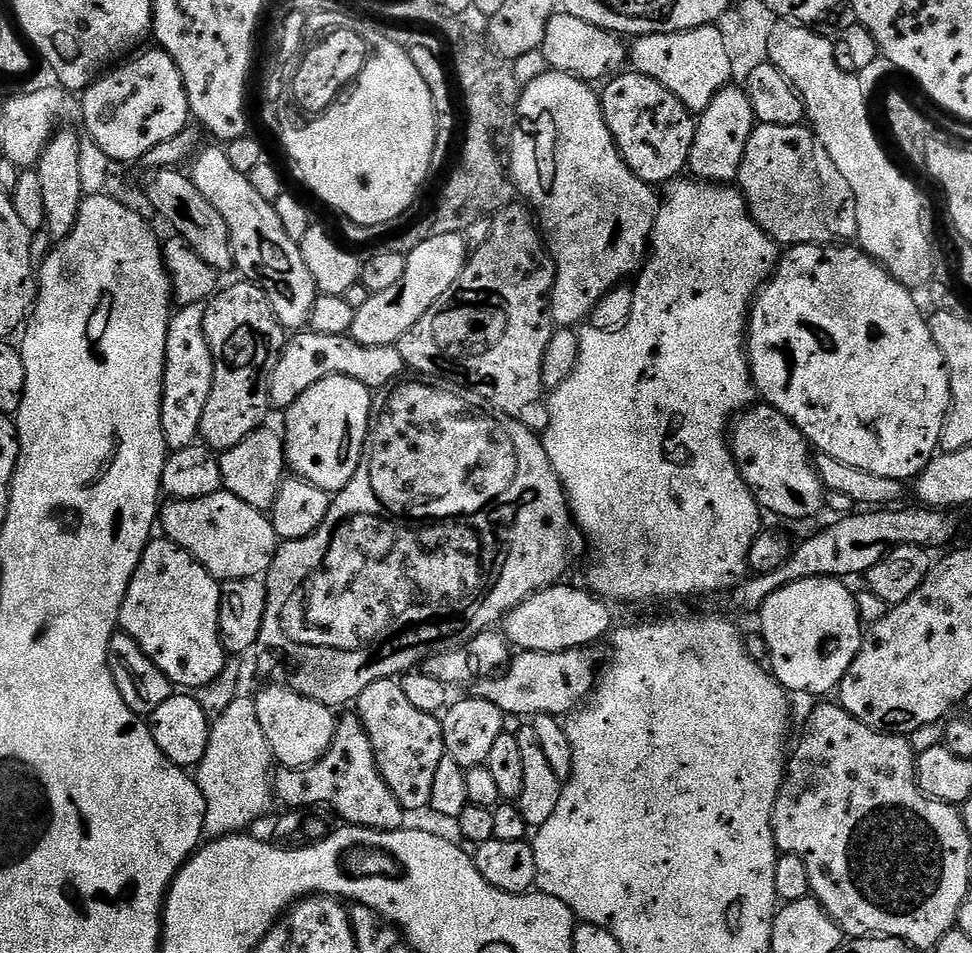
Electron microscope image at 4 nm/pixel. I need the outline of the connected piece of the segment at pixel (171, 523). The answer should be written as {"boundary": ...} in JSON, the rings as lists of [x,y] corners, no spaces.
{"boundary":[[[223,490],[206,498],[169,499],[158,516],[163,535],[186,550],[221,582],[251,580],[267,573],[278,547],[278,537],[265,513],[246,506],[242,498]]]}

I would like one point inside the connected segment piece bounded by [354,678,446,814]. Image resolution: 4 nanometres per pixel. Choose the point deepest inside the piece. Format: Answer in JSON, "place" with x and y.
{"place":[408,743]}

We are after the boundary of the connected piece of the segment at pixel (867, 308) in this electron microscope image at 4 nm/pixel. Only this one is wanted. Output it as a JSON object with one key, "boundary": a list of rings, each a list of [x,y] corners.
{"boundary":[[[794,244],[785,252],[788,253],[779,257],[770,279],[755,293],[756,301],[751,301],[750,304],[746,347],[755,391],[764,395],[761,396],[763,403],[777,408],[786,419],[794,422],[794,426],[798,426],[800,433],[817,453],[825,452],[830,454],[830,458],[838,458],[838,462],[847,462],[849,466],[858,466],[858,470],[878,474],[882,478],[894,478],[901,482],[915,481],[932,457],[937,455],[940,435],[948,422],[948,410],[952,407],[948,368],[944,365],[942,350],[938,350],[932,337],[929,317],[920,313],[920,308],[912,297],[915,296],[913,289],[898,282],[878,261],[866,255],[859,247]]]}

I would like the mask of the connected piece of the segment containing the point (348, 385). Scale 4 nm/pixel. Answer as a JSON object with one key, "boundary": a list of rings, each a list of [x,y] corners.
{"boundary":[[[331,376],[306,390],[288,409],[282,427],[284,437],[284,458],[289,469],[292,468],[301,480],[309,480],[314,486],[330,494],[341,492],[354,478],[364,453],[364,443],[368,437],[368,419],[372,409],[373,393],[362,382],[354,382],[349,376]]]}

